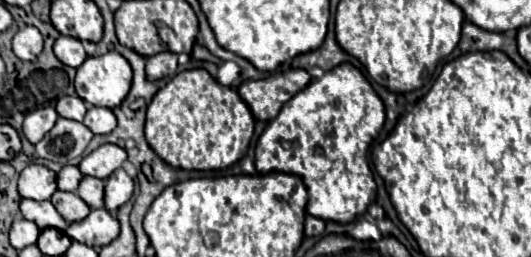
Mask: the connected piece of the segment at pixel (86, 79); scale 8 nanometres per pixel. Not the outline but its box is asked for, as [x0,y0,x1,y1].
[74,52,132,110]

